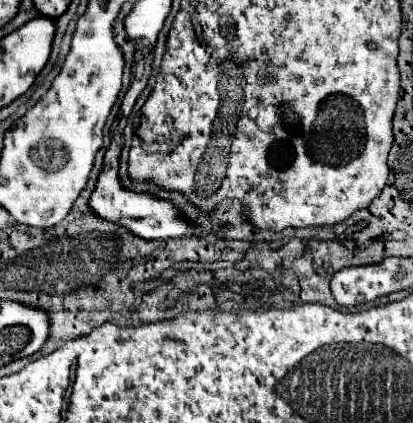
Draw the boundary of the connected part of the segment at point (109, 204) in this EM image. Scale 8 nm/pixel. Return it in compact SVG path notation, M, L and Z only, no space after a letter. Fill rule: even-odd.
M108 147L104 155L104 167L106 171L100 173L98 183L96 183L96 195L90 195L88 209L104 219L104 221L114 221L124 225L134 237L152 241L152 239L170 239L170 237L196 237L202 233L198 225L192 225L184 221L178 213L178 209L170 201L158 201L148 193L132 193L120 187L118 181L118 157L120 157L120 147ZM100 193L100 195L98 195Z

